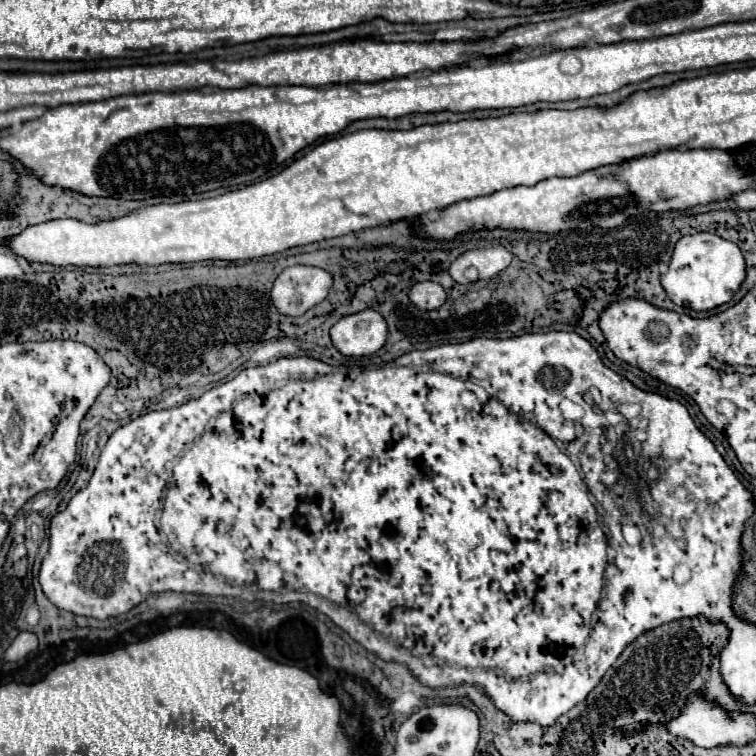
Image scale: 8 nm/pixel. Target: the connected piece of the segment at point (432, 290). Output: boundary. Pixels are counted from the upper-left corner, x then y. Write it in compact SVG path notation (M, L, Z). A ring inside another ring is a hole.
M423 281L423 283L417 283L417 285L411 287L409 299L417 309L433 311L433 309L439 309L445 303L447 295L445 295L445 291L443 291L443 287L439 283Z

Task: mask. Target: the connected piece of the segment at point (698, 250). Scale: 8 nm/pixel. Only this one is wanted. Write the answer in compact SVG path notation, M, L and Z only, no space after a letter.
M695 233L677 241L669 261L669 271L663 275L661 285L675 305L693 311L709 311L729 303L741 289L745 275L745 257L735 243L713 233Z

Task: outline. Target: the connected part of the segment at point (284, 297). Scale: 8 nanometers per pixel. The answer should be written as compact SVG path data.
M287 267L271 287L271 303L281 315L299 317L321 303L331 289L331 273L319 267Z

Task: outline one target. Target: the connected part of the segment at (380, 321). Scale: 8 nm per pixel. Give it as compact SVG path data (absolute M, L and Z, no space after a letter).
M373 309L341 317L329 329L329 337L335 349L349 357L373 355L385 345L387 335L389 331L385 319Z

